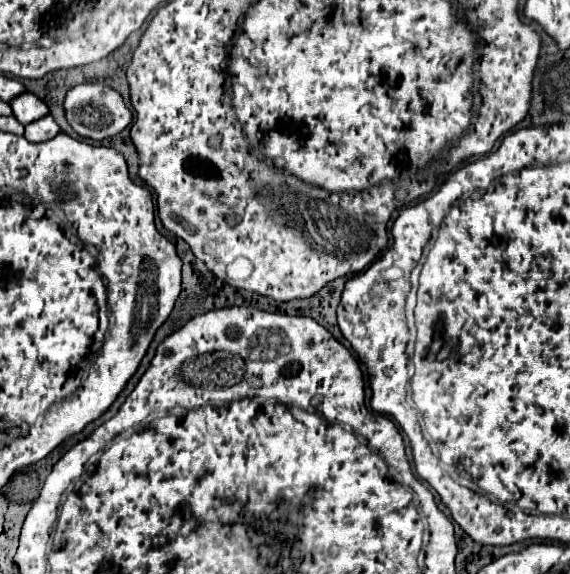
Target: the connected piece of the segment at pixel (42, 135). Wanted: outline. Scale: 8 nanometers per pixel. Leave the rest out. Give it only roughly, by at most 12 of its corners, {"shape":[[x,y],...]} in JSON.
{"shape":[[50,116],[24,126],[28,142],[46,142],[60,132]]}

